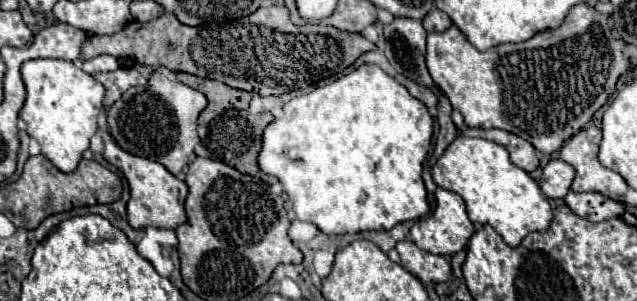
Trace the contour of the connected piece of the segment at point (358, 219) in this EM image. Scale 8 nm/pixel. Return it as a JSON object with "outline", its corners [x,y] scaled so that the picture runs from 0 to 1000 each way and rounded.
{"outline":[[[551,216],[521,262],[527,269],[515,282],[505,269],[499,282],[509,289],[465,322],[449,349],[446,339],[458,326],[458,306],[449,309],[444,326],[411,326],[414,365],[430,392],[444,379],[446,352],[446,389],[427,402],[414,429],[411,502],[405,522],[408,561],[436,588],[436,601],[446,615],[446,641],[462,674],[458,694],[465,721],[471,734],[493,741],[512,781],[612,767],[631,734],[653,734],[672,714],[675,674],[662,601],[662,542],[672,522],[681,442],[681,395],[672,375],[672,355],[647,322],[634,282],[603,243],[593,216]]]}

